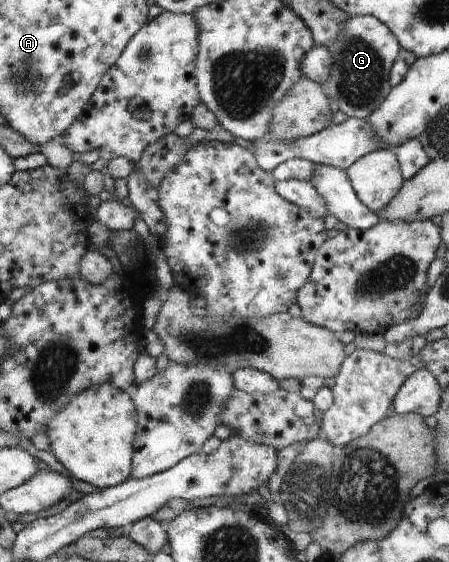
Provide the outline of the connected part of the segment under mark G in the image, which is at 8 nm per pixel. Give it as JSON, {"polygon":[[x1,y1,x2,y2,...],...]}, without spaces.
{"polygon":[[350,16,342,34,327,46,333,56,329,79,329,101,337,101,347,117,366,120,375,111,392,88,389,72,402,47,393,32,376,17]]}

